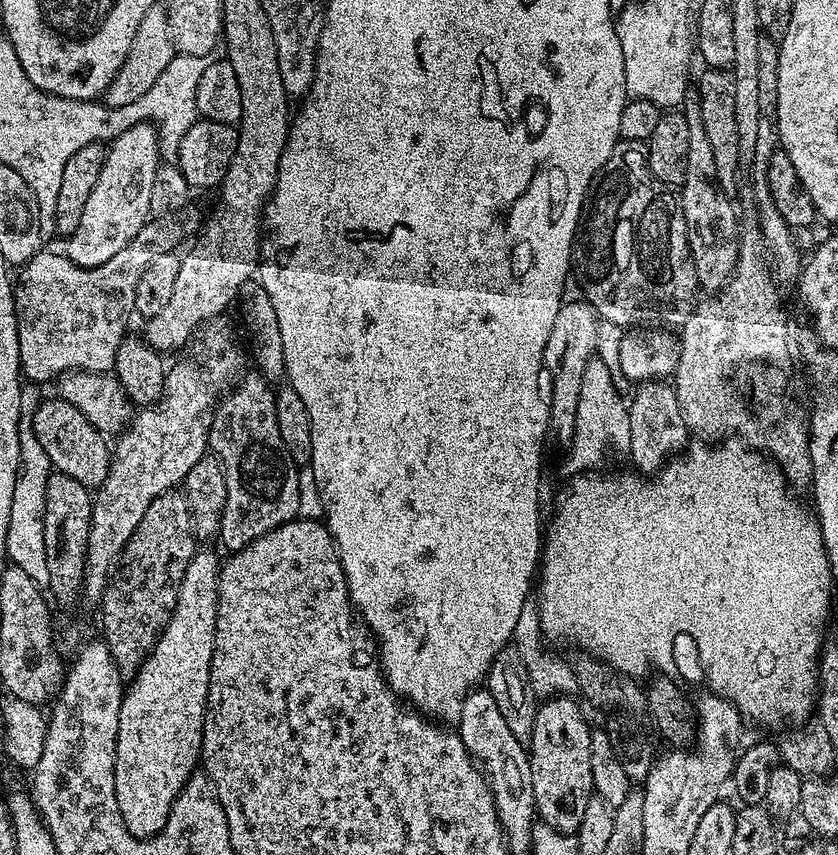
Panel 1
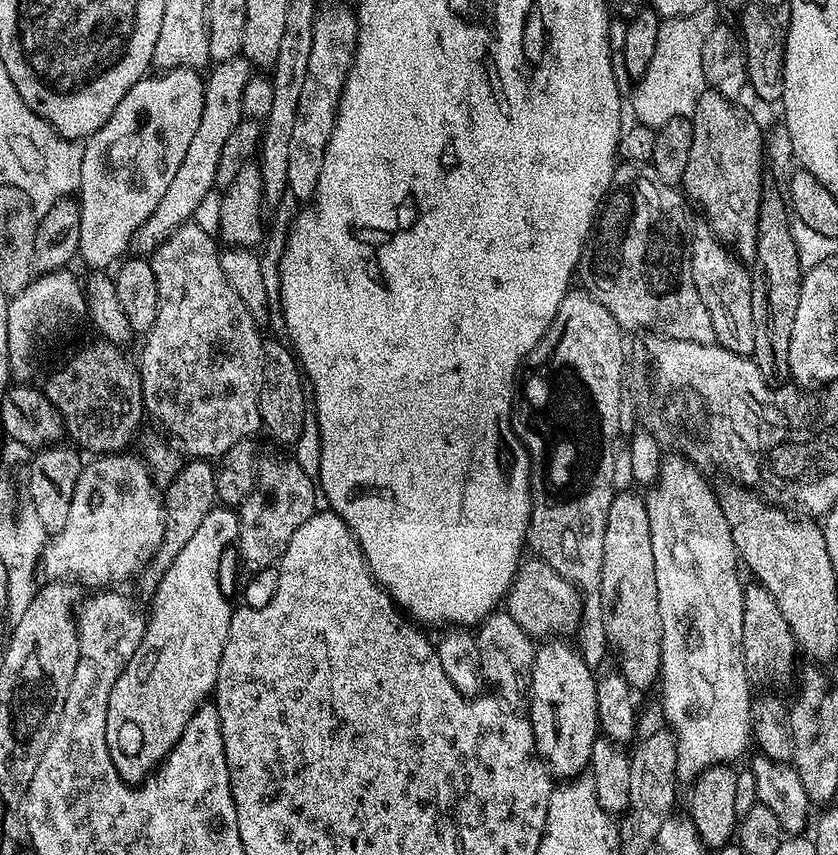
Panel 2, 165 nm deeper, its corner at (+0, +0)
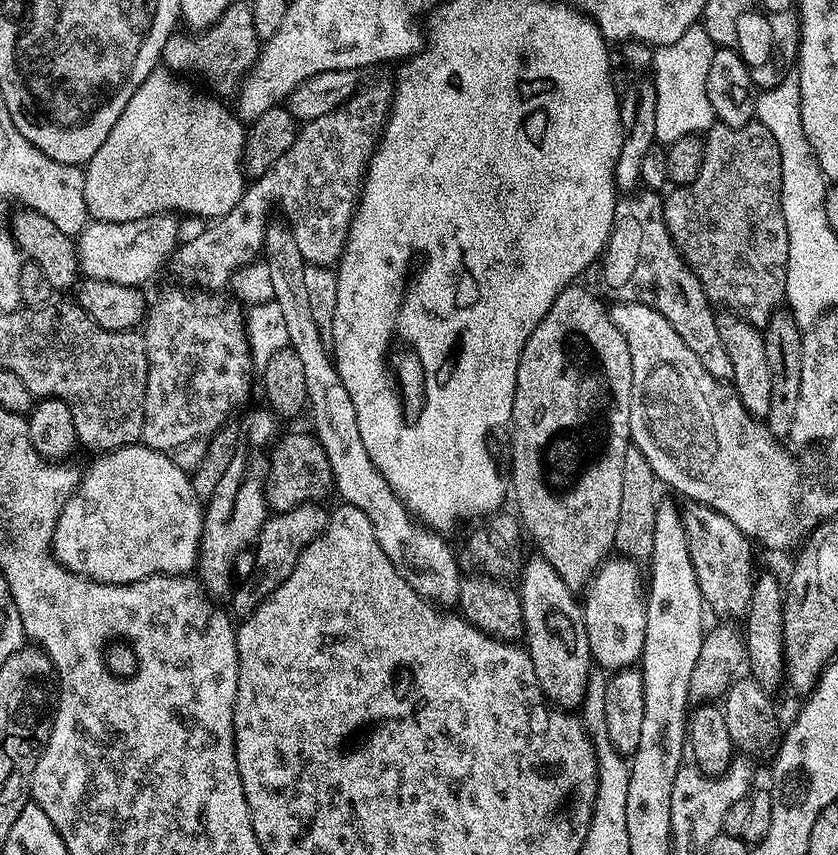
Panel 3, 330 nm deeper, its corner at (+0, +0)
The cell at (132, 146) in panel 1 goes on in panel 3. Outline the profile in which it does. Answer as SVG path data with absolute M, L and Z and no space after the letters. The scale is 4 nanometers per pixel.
M157 66L148 75L146 82L142 82L142 86L138 86L138 90L134 90L134 98L130 98L130 102L126 102L126 110L122 110L122 118L118 118L118 122L114 122L114 130L110 130L110 134L106 134L106 142L102 142L102 146L98 146L98 154L94 154L94 158L88 160L84 168L84 193L86 194L88 214L93 221L130 222L138 218L156 216L160 212L169 214L189 212L192 216L219 218L226 215L230 210L234 210L236 203L244 197L246 187L246 173L244 170L245 125L237 119L229 105L228 108L224 105L227 103L221 102L211 95L208 95L208 97L203 96L200 92L195 92L184 80L187 79L181 78L177 73L163 66Z

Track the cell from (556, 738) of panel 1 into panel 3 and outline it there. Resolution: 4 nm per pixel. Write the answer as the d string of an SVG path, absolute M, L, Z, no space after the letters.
M539 554L523 561L518 576L521 577L518 591L524 615L523 639L534 662L534 674L538 674L538 682L553 705L565 710L579 709L584 703L588 673L594 668L581 601L558 578L558 570Z

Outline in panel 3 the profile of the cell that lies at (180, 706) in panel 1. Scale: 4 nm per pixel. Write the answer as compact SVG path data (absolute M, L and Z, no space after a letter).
M261 406L242 420L242 444L237 448L222 482L207 497L204 508L204 529L200 539L200 554L194 567L205 593L212 598L227 597L233 591L232 567L236 555L244 544L251 545L260 534L260 528L270 515L268 503L264 500L264 483L268 481L269 449L277 439L276 423L278 417L271 408Z

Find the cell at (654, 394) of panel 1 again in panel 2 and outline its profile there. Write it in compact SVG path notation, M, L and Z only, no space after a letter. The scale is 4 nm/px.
M668 454L661 459L660 462L660 475L657 476L655 483L647 489L646 499L648 502L648 513L650 514L650 542L654 545L654 578L658 582L658 610L662 610L662 666L660 667L660 679L659 683L664 684L664 716L668 719L667 727L670 729L673 736L676 737L676 775L681 781L688 780L687 782L695 781L696 777L702 775L705 770L715 764L732 764L736 762L736 759L747 750L748 744L750 748L750 741L752 740L752 701L754 699L754 688L750 683L748 675L746 674L746 666L744 665L744 647L742 646L742 630L744 629L744 589L745 585L740 584L740 576L736 573L736 564L738 568L738 553L734 546L734 538L732 537L732 531L730 526L726 522L726 518L722 514L720 509L720 501L717 493L712 493L710 485L704 481L705 473L701 469L697 468L691 460L685 458L680 454Z

